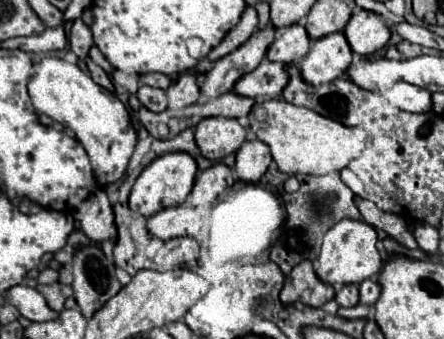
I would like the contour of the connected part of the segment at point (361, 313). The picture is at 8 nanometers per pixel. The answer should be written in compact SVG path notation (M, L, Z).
M355 305L355 307L339 307L337 315L339 317L345 317L345 319L365 319L367 317L367 311L369 307L367 305Z

